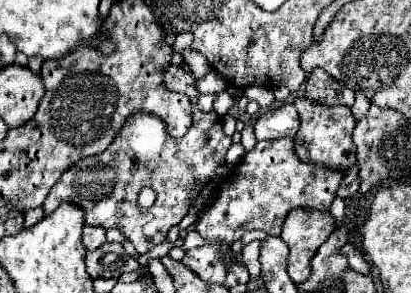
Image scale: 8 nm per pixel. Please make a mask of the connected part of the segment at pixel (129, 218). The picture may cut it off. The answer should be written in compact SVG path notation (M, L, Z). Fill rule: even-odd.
M168 65L164 69L164 87L186 93L192 103L194 119L184 137L172 139L160 117L146 115L144 111L130 115L104 153L80 159L60 177L44 201L44 213L54 211L66 199L86 211L86 225L120 229L140 255L162 243L170 227L178 225L188 213L192 197L198 195L224 165L226 151L232 145L232 139L222 131L222 119L218 113L204 113L196 107L198 91L194 81L196 77L192 71L186 71L184 67ZM142 187L152 187L158 195L156 205L152 205L144 215L138 213L136 207L136 197Z

